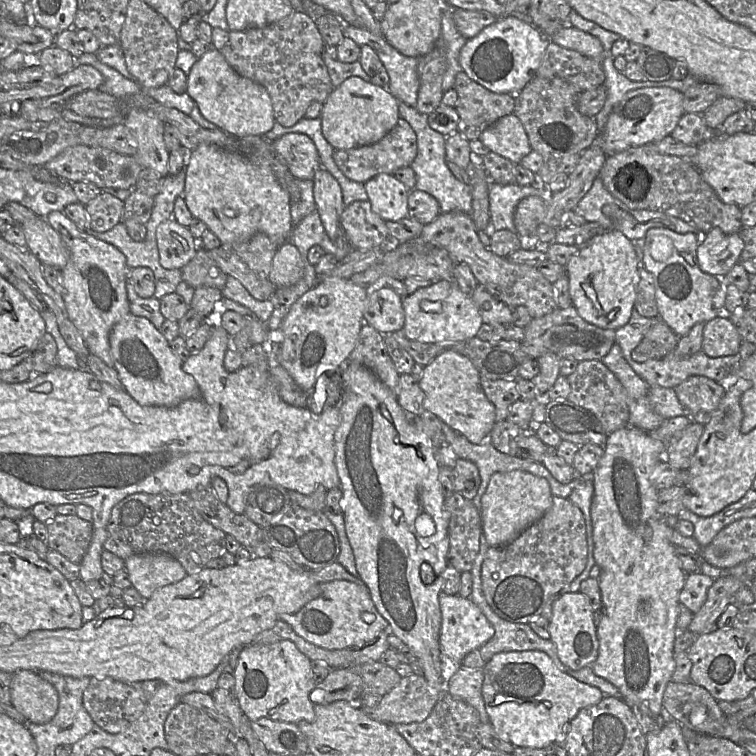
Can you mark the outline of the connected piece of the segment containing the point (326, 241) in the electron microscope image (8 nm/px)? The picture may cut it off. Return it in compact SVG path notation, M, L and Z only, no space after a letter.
M317 210L305 216L294 226L289 241L297 247L304 262L310 262L308 252L315 245L320 246L325 253L335 255L338 260L343 259L354 249L347 242L345 234L343 242L334 242L327 235Z

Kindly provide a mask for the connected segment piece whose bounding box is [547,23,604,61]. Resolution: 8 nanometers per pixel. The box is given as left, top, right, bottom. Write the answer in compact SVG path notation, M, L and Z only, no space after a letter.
M564 23L559 31L547 39L559 46L602 61L604 50L600 40L587 32L571 27L570 23Z

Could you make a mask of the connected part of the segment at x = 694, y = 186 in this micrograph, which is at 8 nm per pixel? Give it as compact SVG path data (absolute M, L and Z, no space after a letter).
M648 145L635 146L609 155L599 176L605 188L631 209L663 212L684 220L703 233L719 228L732 234L743 228L741 208L724 203L690 160L659 154Z

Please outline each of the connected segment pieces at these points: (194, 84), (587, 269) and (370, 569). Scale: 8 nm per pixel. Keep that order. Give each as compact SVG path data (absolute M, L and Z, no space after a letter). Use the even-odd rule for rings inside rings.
M214 47L193 65L187 76L187 94L194 100L205 119L239 139L265 135L276 123L267 89L237 73Z
M610 230L593 237L566 264L573 306L588 323L617 330L632 315L640 280L639 263L633 242L621 231Z
M347 362L342 369L343 376L343 395L341 411L341 422L335 435L335 465L340 479L340 488L343 492L341 499L342 514L345 521L346 535L349 539L351 548L354 553L355 563L359 578L367 586L375 607L379 613L388 621L390 633L399 637L418 657L424 669L424 677L428 684L438 693L438 696L447 693L448 667L442 655L440 647L440 630L441 630L441 609L439 603L439 595L442 592L444 578L441 576L448 565L449 551L449 514L445 509L445 496L442 493L439 482L440 466L435 459L435 448L429 436L416 427L408 414L400 407L391 391L365 366L358 363ZM424 563L429 564L436 574L436 579L431 584L425 584L421 576L421 567Z

